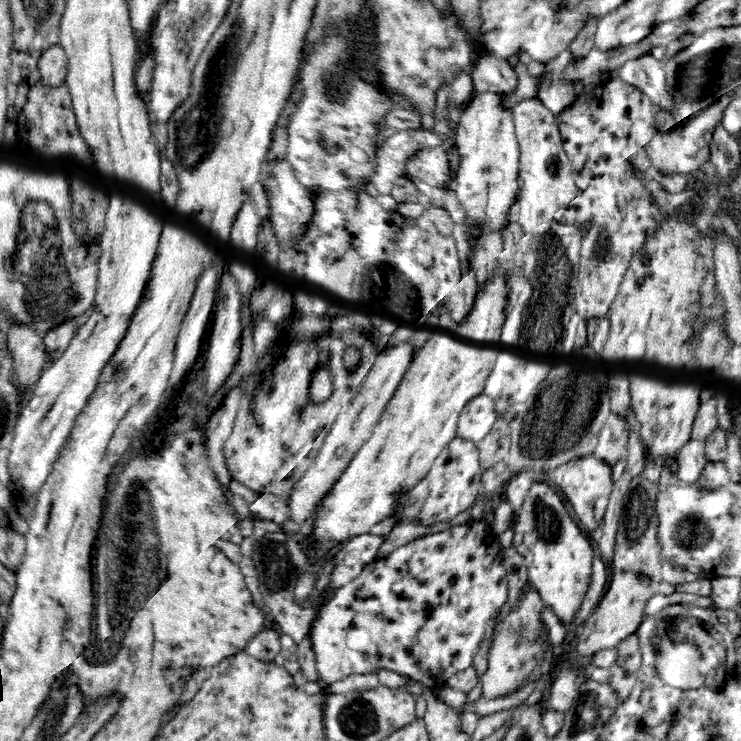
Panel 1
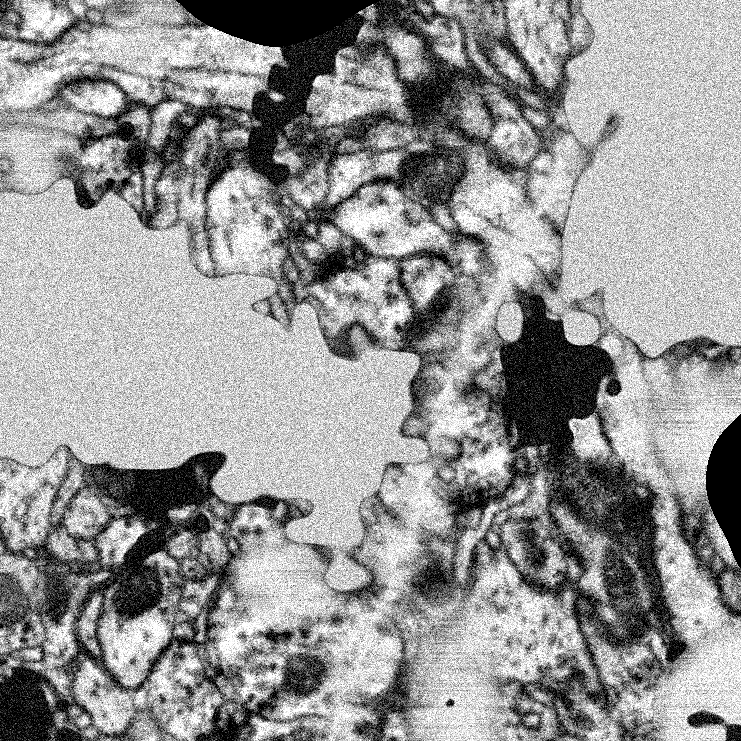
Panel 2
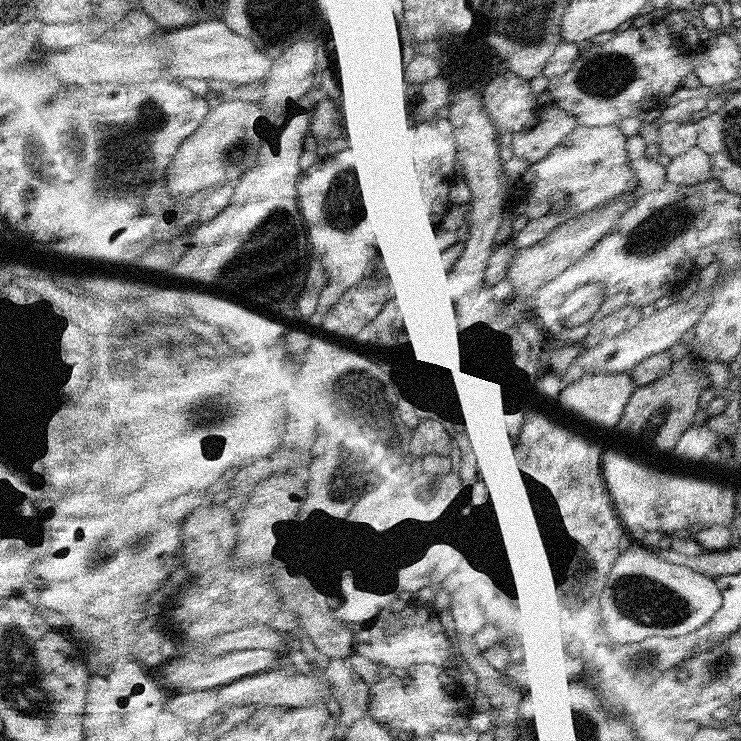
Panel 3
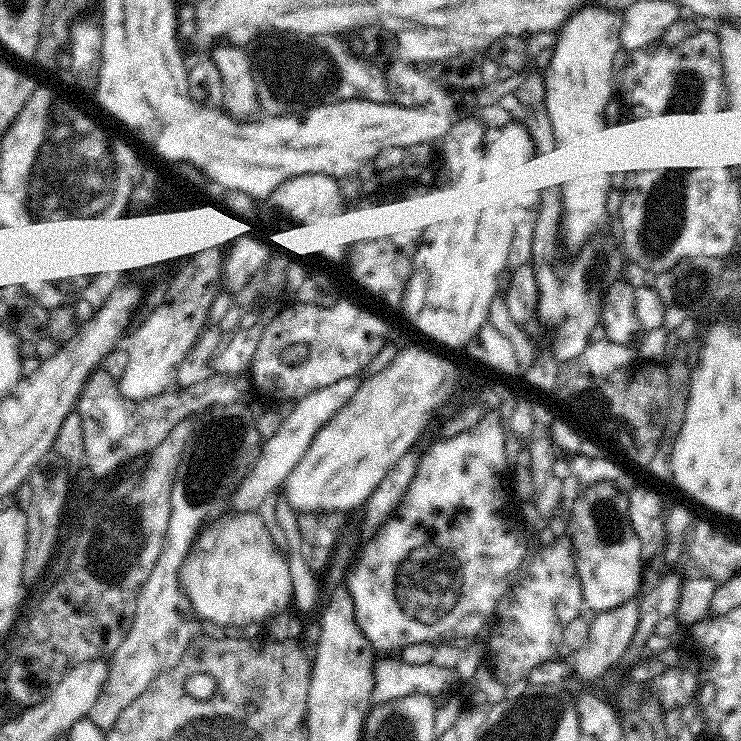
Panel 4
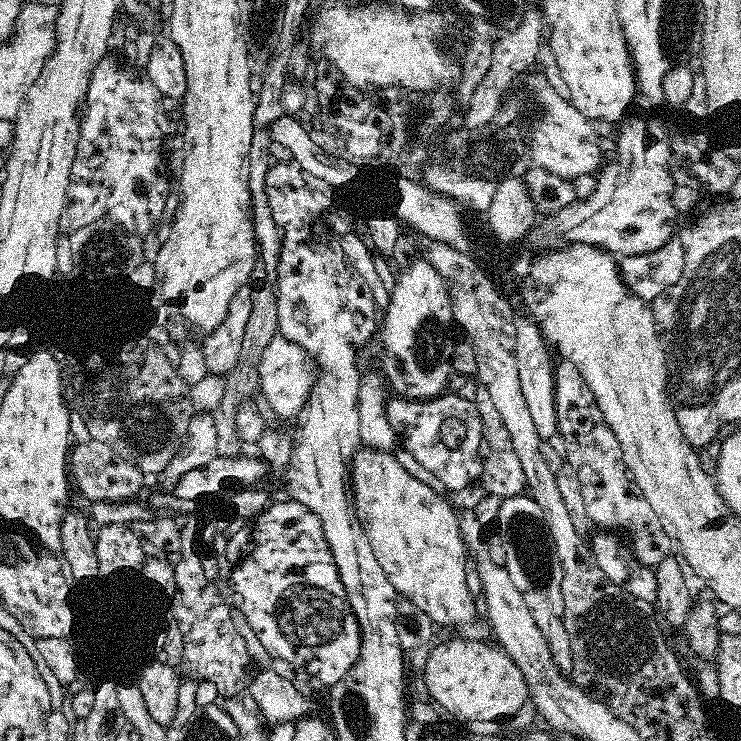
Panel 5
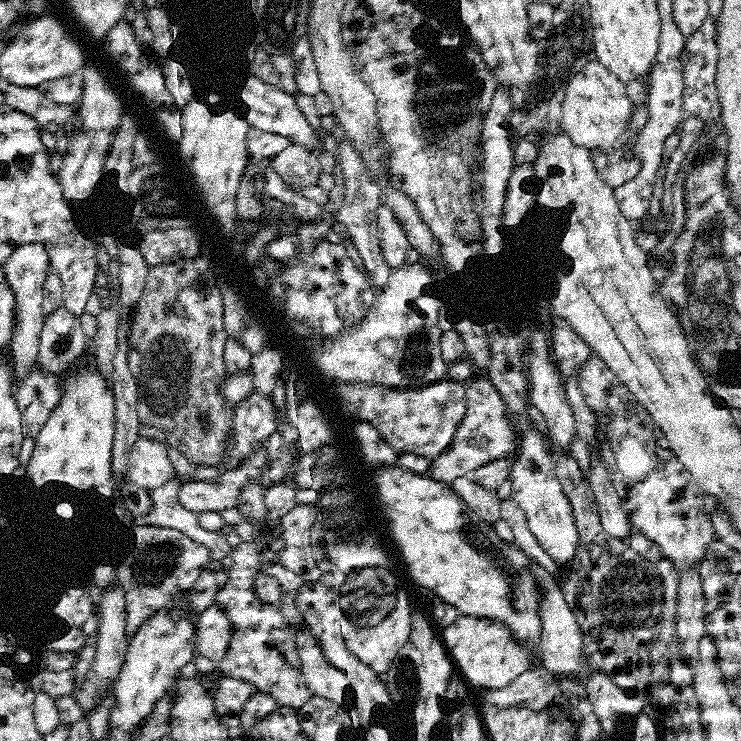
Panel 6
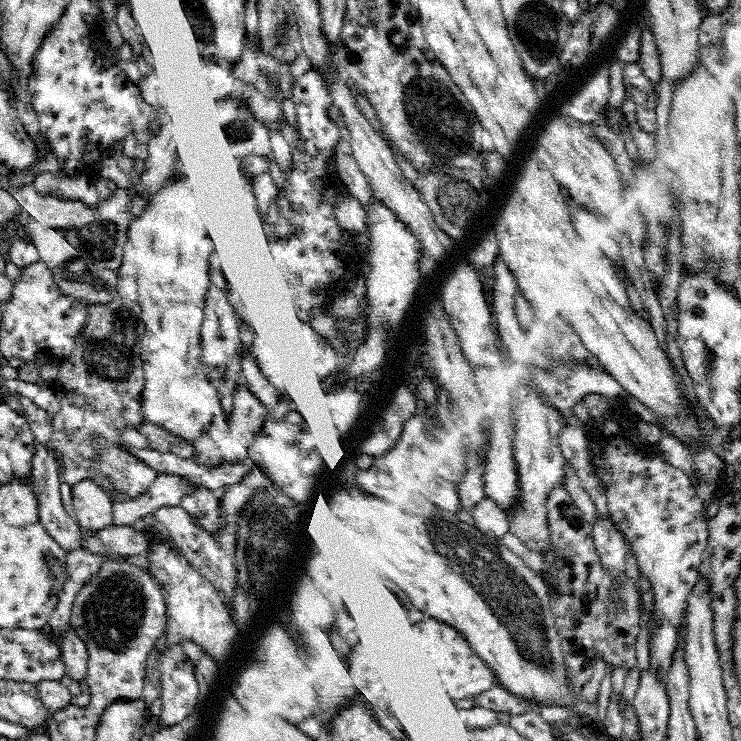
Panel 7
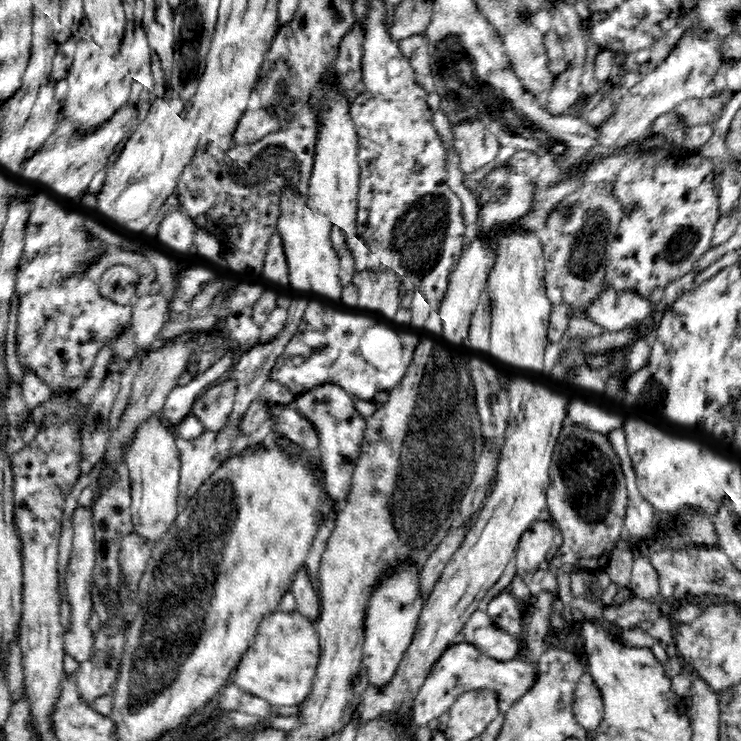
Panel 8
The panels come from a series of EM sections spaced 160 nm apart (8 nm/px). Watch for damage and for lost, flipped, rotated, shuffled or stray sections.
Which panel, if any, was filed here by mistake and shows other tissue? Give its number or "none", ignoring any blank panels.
3

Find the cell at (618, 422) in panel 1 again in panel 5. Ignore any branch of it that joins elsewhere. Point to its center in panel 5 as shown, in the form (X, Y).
(103, 475)

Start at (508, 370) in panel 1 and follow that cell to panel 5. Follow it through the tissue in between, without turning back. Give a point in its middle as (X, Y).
(285, 377)

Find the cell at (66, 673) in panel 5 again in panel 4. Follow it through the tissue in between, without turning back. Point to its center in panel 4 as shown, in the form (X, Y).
(734, 591)

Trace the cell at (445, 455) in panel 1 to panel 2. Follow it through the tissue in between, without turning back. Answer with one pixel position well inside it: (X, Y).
(295, 644)

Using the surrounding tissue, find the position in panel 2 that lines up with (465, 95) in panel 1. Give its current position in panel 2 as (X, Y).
(249, 121)

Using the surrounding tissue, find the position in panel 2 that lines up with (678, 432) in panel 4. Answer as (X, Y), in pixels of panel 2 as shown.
(61, 455)

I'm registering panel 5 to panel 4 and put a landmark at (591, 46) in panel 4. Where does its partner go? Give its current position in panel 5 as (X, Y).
(204, 83)

